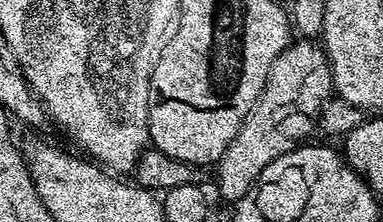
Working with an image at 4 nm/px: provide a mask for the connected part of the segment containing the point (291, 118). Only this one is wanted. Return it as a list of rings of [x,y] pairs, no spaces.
[[[297,40],[274,59],[266,76],[265,86],[257,103],[251,108],[238,134],[215,163],[215,176],[220,196],[229,204],[238,202],[248,193],[269,162],[298,147],[323,105],[332,95],[331,67],[320,45],[311,40]]]

